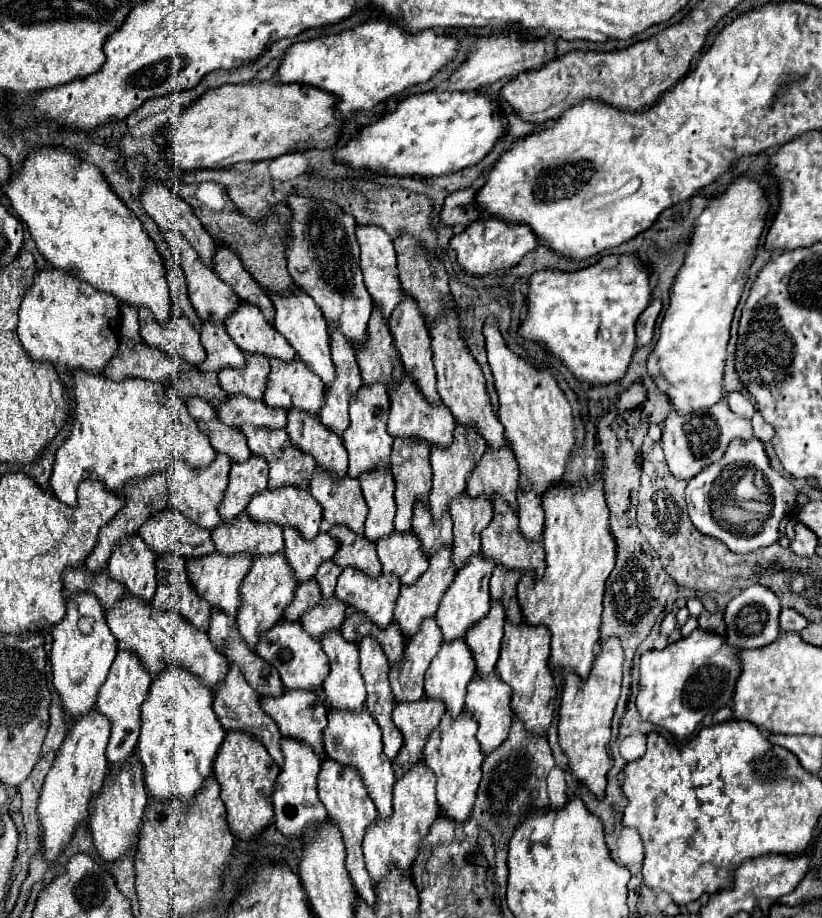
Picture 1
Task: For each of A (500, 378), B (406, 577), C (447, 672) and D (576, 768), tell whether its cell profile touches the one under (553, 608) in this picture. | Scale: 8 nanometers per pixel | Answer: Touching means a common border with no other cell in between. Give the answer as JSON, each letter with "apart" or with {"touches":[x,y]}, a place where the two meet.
{"A":{"touches":[543,510]},"B":"apart","C":"apart","D":{"touches":[578,675]}}

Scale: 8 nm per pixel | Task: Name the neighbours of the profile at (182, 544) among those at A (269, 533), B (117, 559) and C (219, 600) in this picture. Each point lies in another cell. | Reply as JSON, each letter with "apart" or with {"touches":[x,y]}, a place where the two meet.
{"A":{"touches":[212,542]},"B":{"touches":[146,545]},"C":{"touches":[202,557]}}

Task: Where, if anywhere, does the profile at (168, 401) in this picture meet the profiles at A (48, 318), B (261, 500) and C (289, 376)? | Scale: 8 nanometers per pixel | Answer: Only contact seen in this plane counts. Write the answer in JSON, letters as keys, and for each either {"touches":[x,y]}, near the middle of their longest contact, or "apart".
{"A":{"touches":[87,372]},"B":"apart","C":"apart"}

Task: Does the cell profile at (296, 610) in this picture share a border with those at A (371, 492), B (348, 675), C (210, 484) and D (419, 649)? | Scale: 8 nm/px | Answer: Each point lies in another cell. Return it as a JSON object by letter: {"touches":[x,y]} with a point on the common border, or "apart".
{"A":"apart","B":"apart","C":"apart","D":"apart"}

